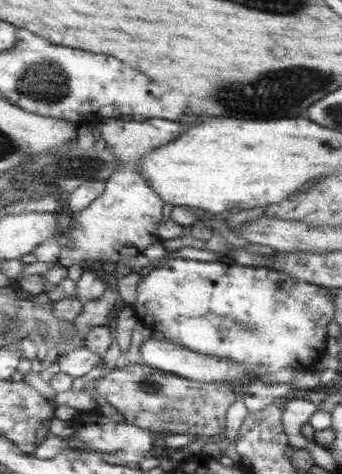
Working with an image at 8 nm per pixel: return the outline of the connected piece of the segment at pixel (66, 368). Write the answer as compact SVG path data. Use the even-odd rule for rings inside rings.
M84 347L74 349L69 353L60 354L56 359L58 371L71 377L88 377L97 373L103 363L103 358L96 356Z

